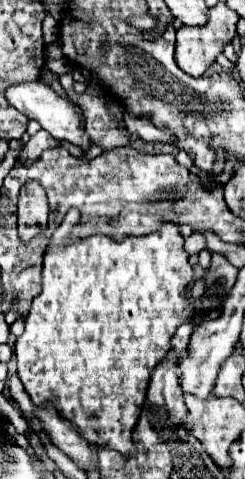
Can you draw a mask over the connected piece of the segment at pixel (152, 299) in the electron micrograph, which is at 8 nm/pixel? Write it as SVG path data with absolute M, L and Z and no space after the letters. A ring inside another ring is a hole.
M70 210L64 216L62 224L56 228L56 232L50 240L50 246L44 254L42 292L32 300L30 312L26 316L24 334L16 340L18 376L34 404L50 400L56 406L56 410L60 410L60 414L64 414L64 418L74 422L74 426L80 430L80 434L84 434L84 438L88 438L88 442L92 442L94 448L108 446L122 454L134 454L132 430L140 416L140 408L142 408L144 394L146 394L148 380L150 380L150 370L152 370L152 366L156 366L156 362L166 358L166 352L170 350L170 338L172 338L172 332L176 332L176 326L194 314L194 306L186 298L186 288L192 284L192 266L188 264L188 252L182 246L184 238L180 234L180 228L174 222L164 222L164 226L160 226L156 232L152 232L148 236L124 236L120 242L114 240L112 236L104 236L104 234L92 234L88 238L72 238L72 230L78 224L80 224L80 212Z

